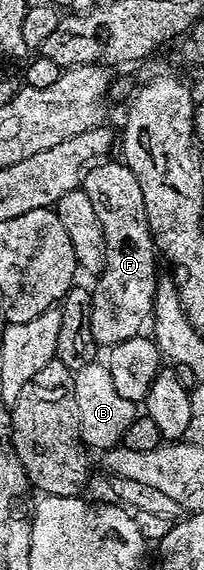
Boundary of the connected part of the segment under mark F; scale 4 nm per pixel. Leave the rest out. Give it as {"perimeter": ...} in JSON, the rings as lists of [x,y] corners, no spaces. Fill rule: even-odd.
{"perimeter":[[[106,159],[91,167],[83,182],[87,199],[91,199],[91,207],[95,207],[95,212],[99,214],[99,223],[103,223],[103,239],[107,243],[105,267],[96,278],[97,286],[91,289],[91,331],[101,347],[112,347],[132,337],[142,336],[144,329],[141,328],[144,325],[146,328],[153,316],[153,301],[157,298],[159,280],[159,254],[147,223],[139,179],[135,179],[124,160],[113,160]]]}

